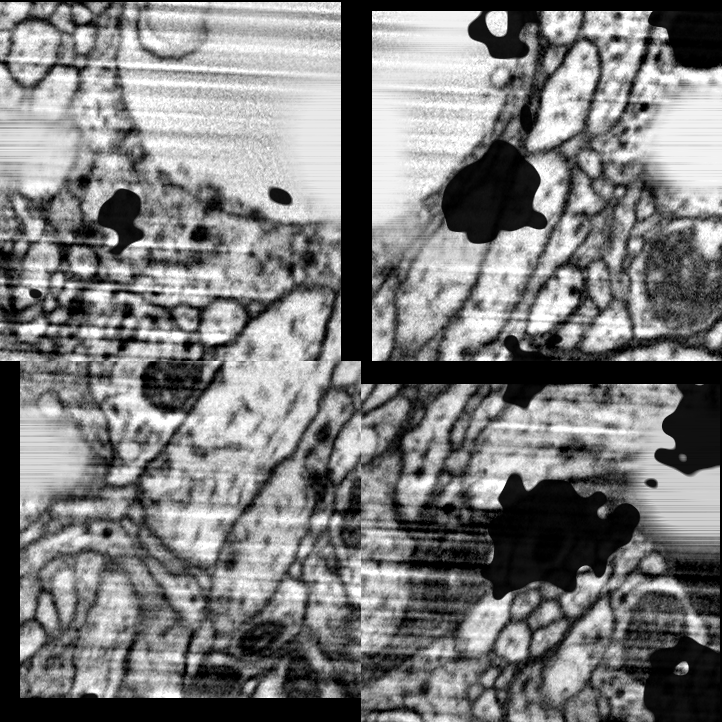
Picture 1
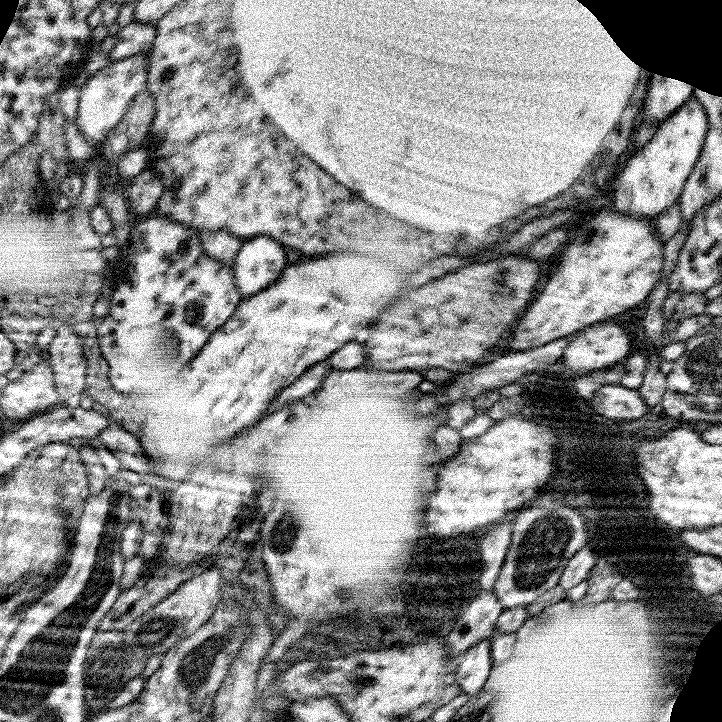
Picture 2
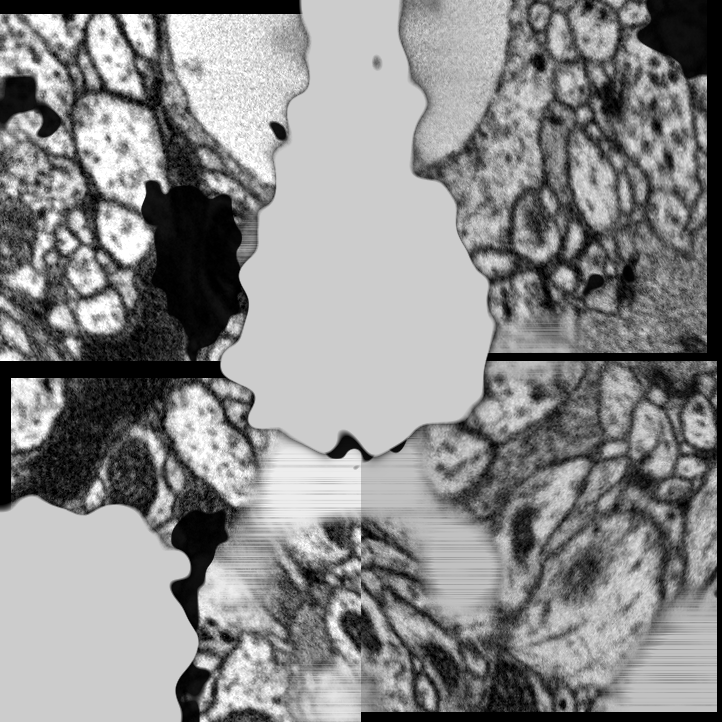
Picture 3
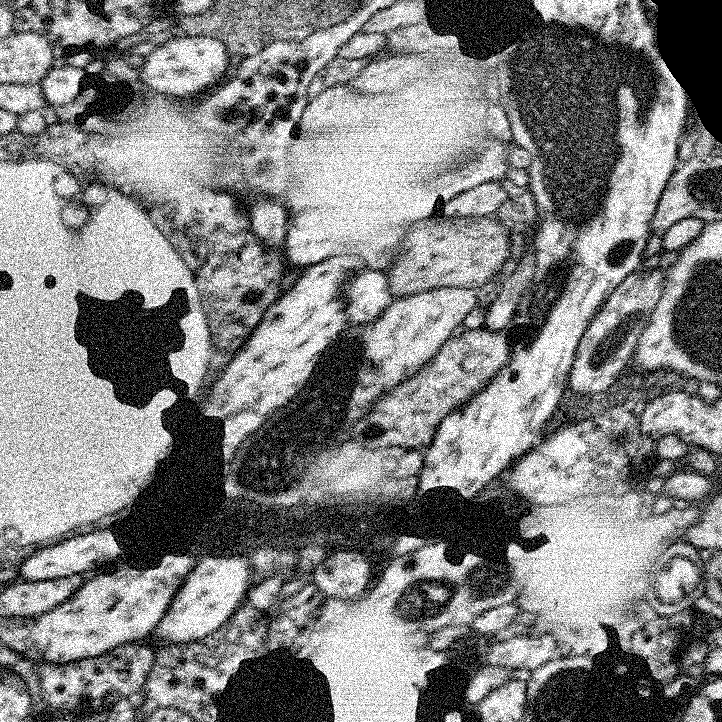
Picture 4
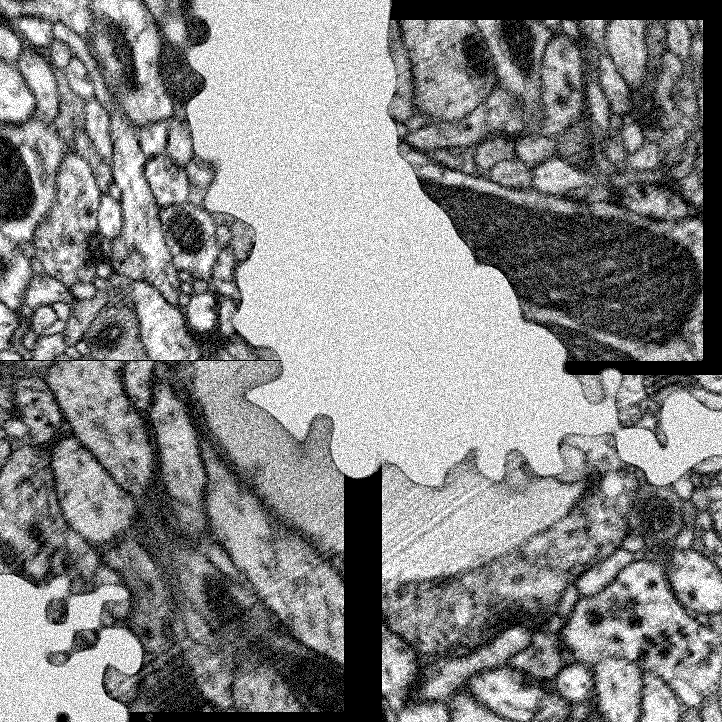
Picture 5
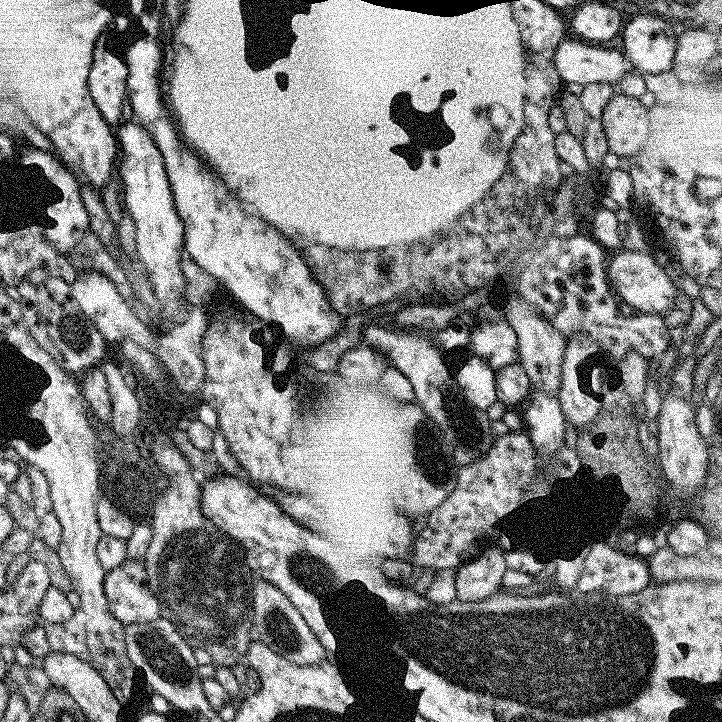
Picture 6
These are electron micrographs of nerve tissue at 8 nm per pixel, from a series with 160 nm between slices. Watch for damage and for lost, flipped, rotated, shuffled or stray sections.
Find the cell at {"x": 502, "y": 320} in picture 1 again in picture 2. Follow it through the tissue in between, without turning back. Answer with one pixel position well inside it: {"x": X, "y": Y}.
{"x": 606, "y": 274}

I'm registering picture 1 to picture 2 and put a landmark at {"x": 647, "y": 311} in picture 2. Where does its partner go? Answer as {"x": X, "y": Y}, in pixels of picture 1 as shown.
{"x": 595, "y": 217}

